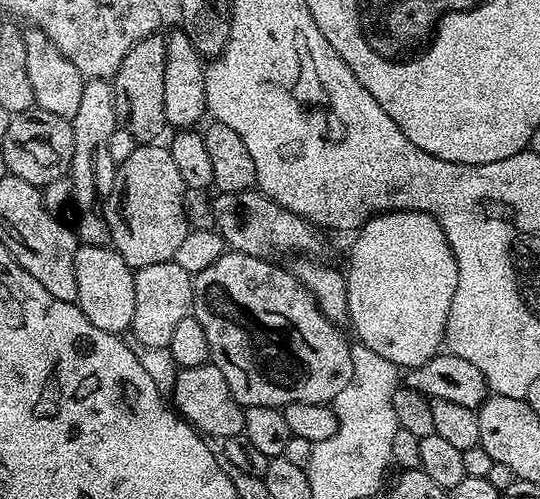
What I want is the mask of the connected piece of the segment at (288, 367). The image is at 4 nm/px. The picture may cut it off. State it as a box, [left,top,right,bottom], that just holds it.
[190,250,353,409]

